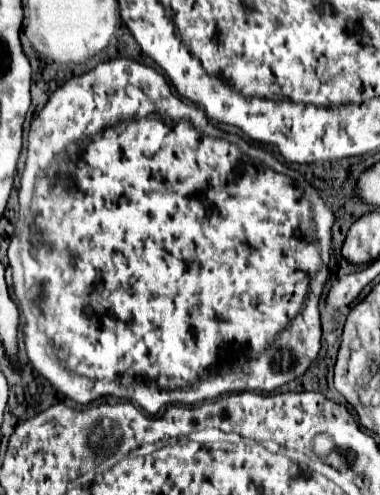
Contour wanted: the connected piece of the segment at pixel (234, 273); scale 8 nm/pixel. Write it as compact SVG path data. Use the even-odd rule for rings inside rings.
M120 56L120 58L114 58L114 60L110 60L110 62L102 62L102 64L98 64L98 66L96 66L96 68L94 68L94 70L90 70L90 72L86 72L86 74L82 74L82 76L76 76L76 78L70 78L70 80L68 80L68 82L66 82L66 84L64 84L64 86L60 86L60 88L58 88L58 90L56 90L56 92L54 92L54 94L52 94L52 96L50 96L50 100L48 100L48 102L46 102L46 106L44 106L44 108L42 108L42 110L40 110L40 112L38 112L38 114L36 114L36 116L34 116L34 118L32 118L32 122L30 122L30 132L28 132L28 158L26 158L26 164L25 164L25 169L24 169L24 171L23 171L23 173L22 173L22 175L21 175L21 181L20 181L20 189L19 189L19 205L20 205L20 215L19 215L19 222L20 222L20 224L24 224L24 226L26 226L26 227L30 227L30 226L31 226L31 225L32 225L32 224L34 224L34 234L32 234L32 242L34 242L34 246L36 246L36 248L38 248L38 254L36 254L36 262L38 262L38 260L40 260L40 270L42 270L42 272L40 272L40 274L42 274L42 276L38 276L38 278L40 278L40 280L38 280L38 284L40 284L40 310L42 310L42 316L40 316L40 332L44 332L44 334L46 334L46 336L48 336L48 341L47 341L47 339L46 339L46 337L45 337L45 336L44 336L44 334L40 334L40 332L38 332L38 330L37 330L37 329L36 329L36 328L38 328L38 325L37 325L37 321L38 321L38 318L36 318L36 324L30 324L30 322L28 322L28 320L24 320L24 326L22 326L22 332L24 332L24 344L26 344L26 356L28 356L28 360L30 360L30 364L32 364L32 366L34 366L34 370L36 370L36 372L38 372L38 374L40 374L40 376L44 376L44 378L46 378L46 380L48 380L48 382L50 382L50 384L52 384L52 388L54 388L54 390L56 390L56 392L60 392L60 394L64 394L64 396L68 396L68 398L72 398L72 400L74 400L74 402L76 402L76 404L82 404L82 406L86 406L86 404L92 404L92 402L98 402L98 400L102 400L102 398L118 398L118 400L130 400L130 402L136 402L136 404L138 404L138 406L142 406L142 408L144 408L144 410L146 410L146 412L150 412L150 414L156 414L156 412L158 412L158 410L160 410L160 408L164 408L164 406L170 406L170 404L198 404L198 402L204 402L204 400L214 400L214 398L218 398L218 396L222 396L222 394L231 394L231 395L230 395L230 396L232 396L232 394L238 394L238 392L274 392L274 390L278 390L278 388L280 388L280 386L284 386L284 384L288 384L288 382L292 382L292 380L296 380L296 378L300 378L300 376L304 376L304 374L306 374L306 370L308 370L308 368L310 368L310 364L312 364L312 362L314 362L314 360L316 360L316 358L318 358L318 352L320 352L320 340L322 340L322 328L320 328L320 310L318 310L318 302L320 302L320 296L322 296L322 288L324 288L324 284L326 284L326 280L327 280L327 277L328 277L328 274L329 274L329 270L328 270L328 268L327 268L327 266L326 266L326 263L328 263L328 262L329 262L329 260L330 260L330 251L331 251L331 250L330 250L330 244L332 244L332 234L330 234L330 232L332 232L332 224L334 224L334 212L332 212L332 210L330 210L330 208L328 208L328 206L326 206L326 204L324 204L324 200L322 200L322 198L320 198L320 192L318 192L318 190L314 190L314 192L310 192L310 194L308 194L308 198L310 198L310 202L312 202L312 208L314 208L314 226L316 226L316 242L318 242L318 244L320 244L320 250L318 250L318 246L316 246L316 242L314 242L314 240L310 240L310 242L308 242L308 238L306 238L306 234L304 234L304 232L302 232L302 222L304 222L304 210L306 210L306 216L308 216L308 198L306 198L306 196L304 196L304 192L302 192L302 188L300 188L300 186L298 186L298 184L296 184L296 180L294 180L294 178L290 178L290 176L286 176L286 174L280 174L280 172L286 172L286 168L284 168L284 166L282 166L282 164L280 164L280 162L276 162L276 160L272 160L272 158L268 158L268 162L266 162L266 164L268 164L268 166L270 166L270 168L268 168L268 166L264 166L264 164L262 164L262 162L260 162L260 160L256 160L256 158L252 158L252 156L248 156L248 154L244 154L244 152L242 152L242 150L240 150L240 148L238 148L238 146L236 146L236 144L232 144L232 142L228 142L228 140L222 140L222 138L214 138L214 136L204 136L204 134L200 134L200 132L198 132L198 130L202 130L202 132L206 132L206 126L204 126L204 122L206 122L206 116L204 116L204 112L200 112L200 110L198 110L198 108L196 108L196 106L190 106L190 104L186 104L186 102L182 102L182 100L180 100L180 98L178 98L178 96L174 96L174 94L172 94L172 90L170 90L170 86L168 86L168 82L166 82L166 78L164 78L164 76L162 76L162 74L158 74L158 72L156 72L156 70L154 70L154 68L150 68L150 66L146 66L146 64L140 64L140 62L136 62L136 60L132 60L132 58L124 58L124 56ZM150 112L156 112L156 114L160 114L160 116L162 116L162 118L168 118L168 120L174 120L174 122L168 122L168 120L162 120L162 118L144 118L144 116L146 116L146 114L150 114ZM116 118L130 118L130 120L132 120L132 118L140 118L140 122L124 122L124 126L114 126L114 124L116 124L116 122L118 122L118 120L116 120ZM82 136L92 136L92 138L88 138L88 142L86 142L86 146L84 146L84 150L82 150L82 154L80 154L80 156L78 156L78 158L54 158L54 160L52 160L52 156L54 156L54 154L58 154L58 152L62 152L62 150L64 150L64 148L66 148L66 146L68 146L68 144L70 144L70 142L74 142L74 140L76 140L76 138L82 138ZM48 342L50 342L50 348L52 348L52 352L54 352L54 356L56 356L56 358L58 358L58 360L60 360L60 362L62 362L62 364L64 364L64 366L60 366L60 362L56 362L56 358L53 358L53 356L51 356L51 355L50 355L50 354L48 354ZM222 348L224 348L224 352L226 352L226 354L228 354L228 352L230 352L230 350L240 350L240 362L242 362L242 360L250 360L250 362L246 362L246 364L244 364L244 366L242 366L242 368L236 368L236 370L230 370L230 372L228 372L228 374L218 374L218 376L216 376L216 378L212 378L212 380L208 380L208 379L207 379L207 378L206 378L206 379L200 379L200 380L198 380L198 378L200 378L200 376L204 376L204 374L206 374L206 370L208 370L208 368L210 368L210 364L218 364L218 356L220 356L220 350L222 350ZM116 382L120 382L120 384L132 384L132 382L138 382L138 384L156 384L156 386L158 386L158 388L164 388L164 390L172 390L172 392L164 392L164 390L156 390L156 386L130 386L130 388L124 388L124 386L120 386L120 384L116 384Z

